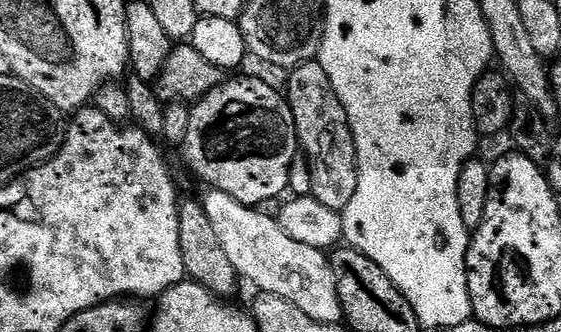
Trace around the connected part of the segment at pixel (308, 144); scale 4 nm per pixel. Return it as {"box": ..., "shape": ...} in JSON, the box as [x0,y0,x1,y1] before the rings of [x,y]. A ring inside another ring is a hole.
{"box":[283,62,357,212],"shape":[[[321,62],[300,63],[288,75],[289,84],[283,87],[283,94],[289,100],[303,159],[305,155],[309,162],[308,190],[327,209],[344,212],[357,188],[357,150],[347,109],[343,109],[343,101],[339,101],[339,93],[335,93],[335,85],[331,85],[331,77],[327,77]]]}

